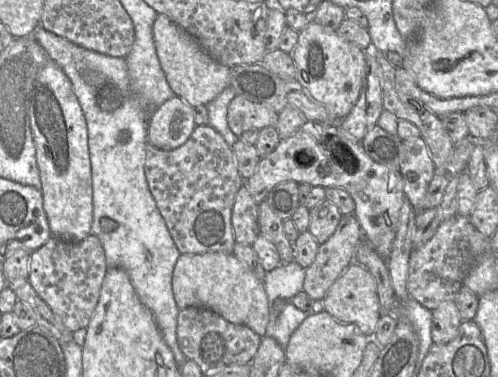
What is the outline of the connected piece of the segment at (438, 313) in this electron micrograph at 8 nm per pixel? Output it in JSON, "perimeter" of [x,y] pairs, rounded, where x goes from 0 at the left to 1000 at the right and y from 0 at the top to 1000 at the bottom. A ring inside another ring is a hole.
{"perimeter":[[[914,796],[890,798],[865,825],[865,891],[869,907],[876,912],[896,912],[910,902],[928,854]]]}

